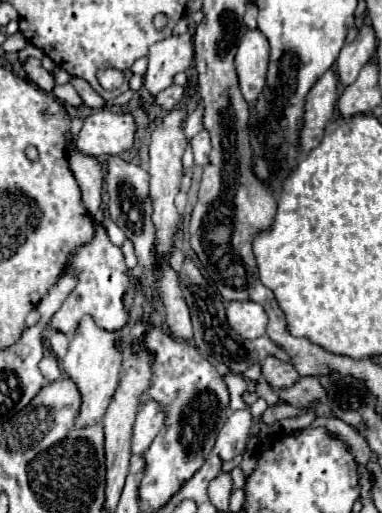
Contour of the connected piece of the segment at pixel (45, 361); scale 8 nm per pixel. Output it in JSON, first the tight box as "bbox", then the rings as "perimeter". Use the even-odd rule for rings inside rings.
{"bbox":[39,357,61,381],"perimeter":[[[43,357],[39,361],[39,369],[43,373],[43,377],[47,381],[55,381],[55,379],[61,379],[61,371],[59,371],[59,363],[55,357]]]}

